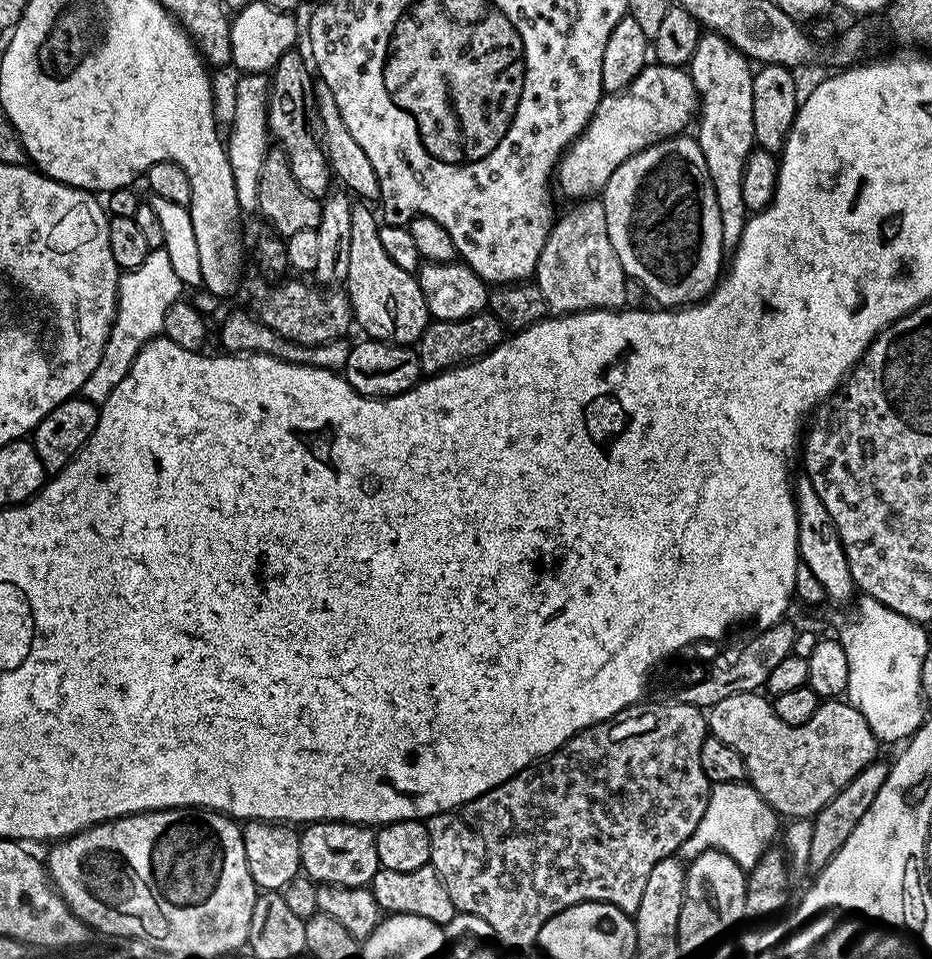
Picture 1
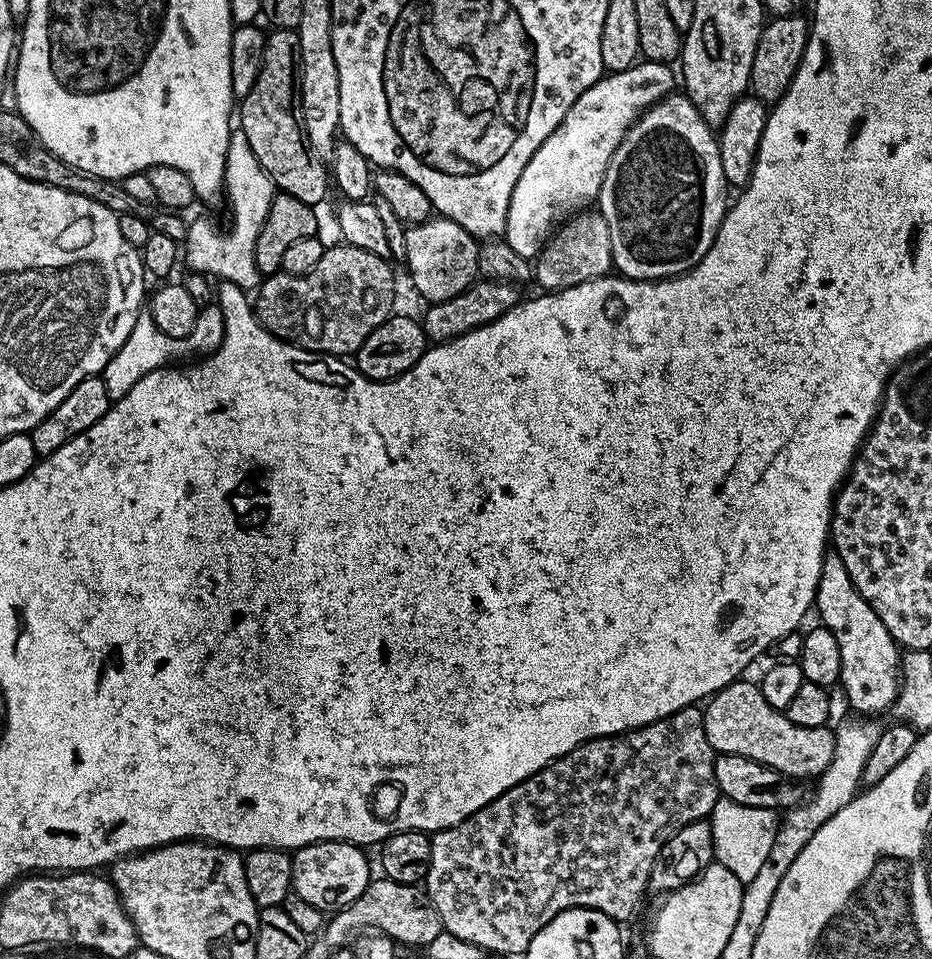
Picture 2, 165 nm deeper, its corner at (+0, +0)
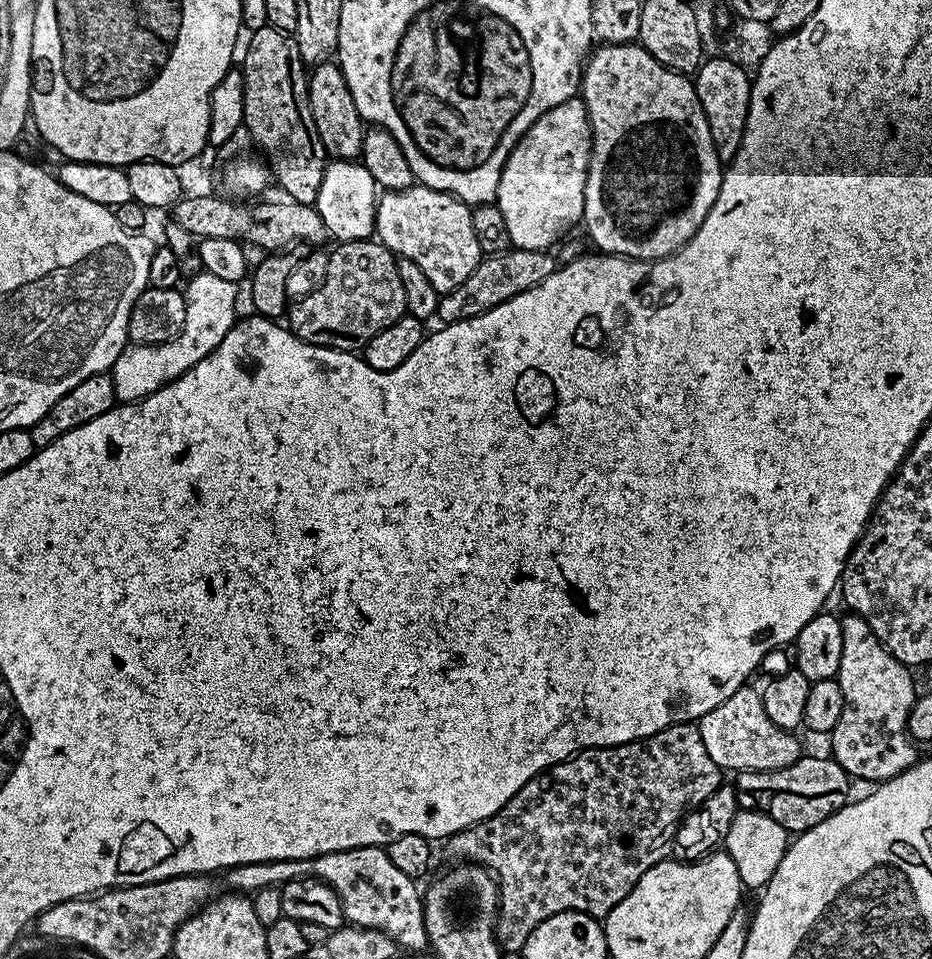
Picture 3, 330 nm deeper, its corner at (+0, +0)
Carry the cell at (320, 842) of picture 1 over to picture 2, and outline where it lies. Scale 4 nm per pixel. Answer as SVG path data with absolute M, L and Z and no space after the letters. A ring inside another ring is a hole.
M323 840L307 844L291 853L291 891L298 898L317 907L324 914L332 914L354 902L366 890L374 872L368 869L368 856L359 844L345 840Z

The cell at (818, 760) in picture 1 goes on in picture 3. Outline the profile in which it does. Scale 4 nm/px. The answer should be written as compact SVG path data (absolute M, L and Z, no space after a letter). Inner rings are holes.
M751 686L734 690L726 702L714 706L714 710L700 717L698 727L706 751L721 770L734 768L737 773L778 771L790 766L802 755L799 742L792 737L795 735L789 729L779 728L770 722L762 706L760 692Z

